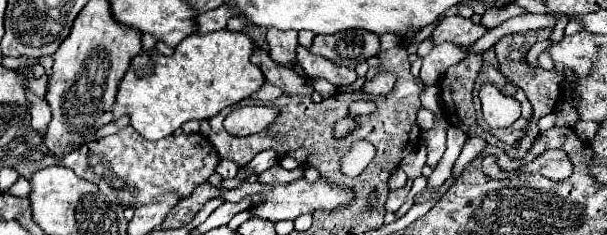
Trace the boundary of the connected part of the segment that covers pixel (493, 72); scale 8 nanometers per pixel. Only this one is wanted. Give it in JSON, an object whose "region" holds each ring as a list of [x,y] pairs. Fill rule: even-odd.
{"region":[[[494,47],[489,48],[482,54],[482,60],[484,60],[484,64],[482,64],[482,70],[480,70],[480,74],[478,74],[478,86],[482,86],[482,84],[486,84],[486,82],[502,82],[504,80],[504,76],[502,76],[499,71],[498,61],[495,55]]]}

